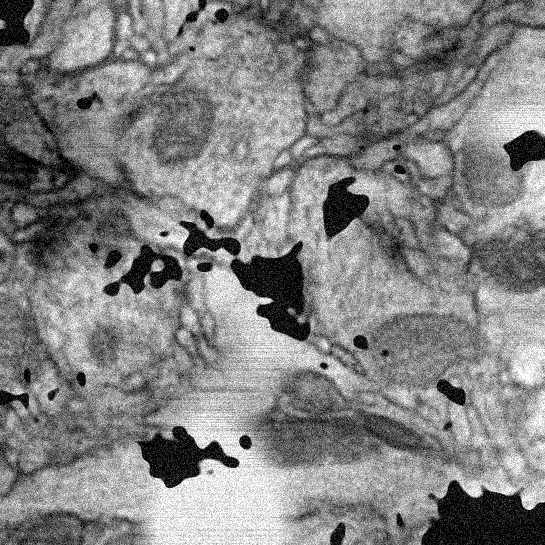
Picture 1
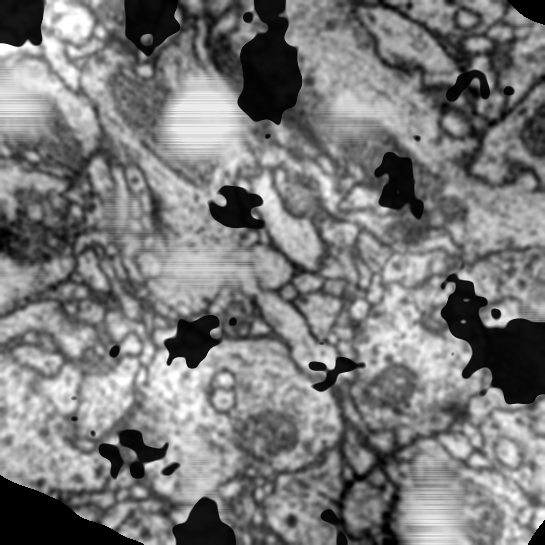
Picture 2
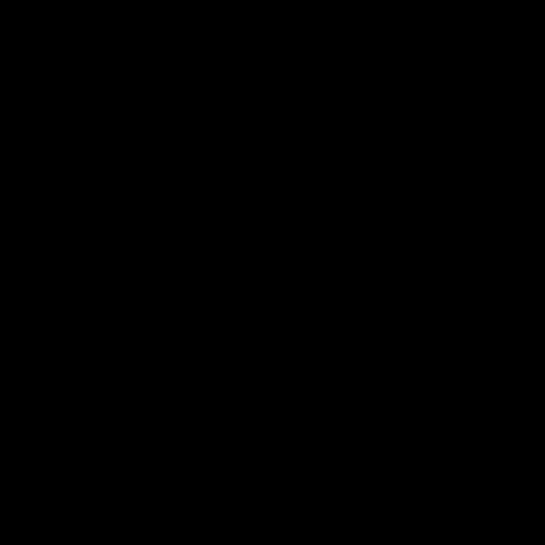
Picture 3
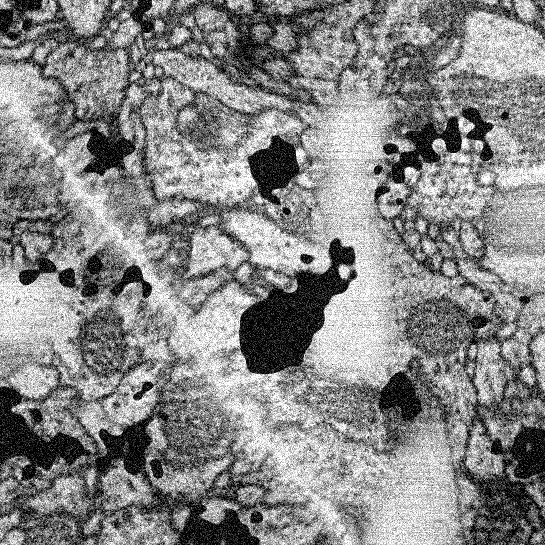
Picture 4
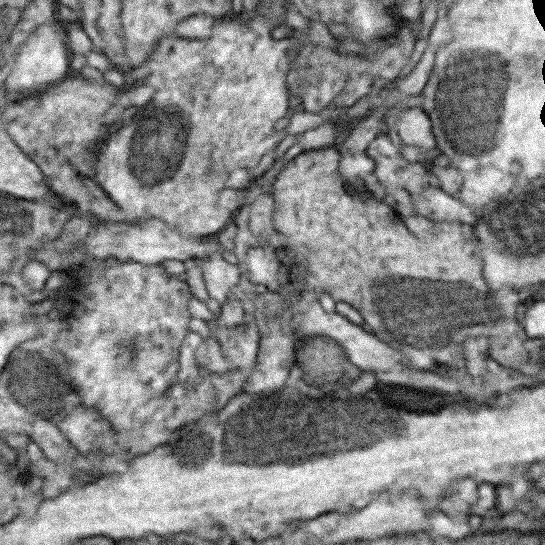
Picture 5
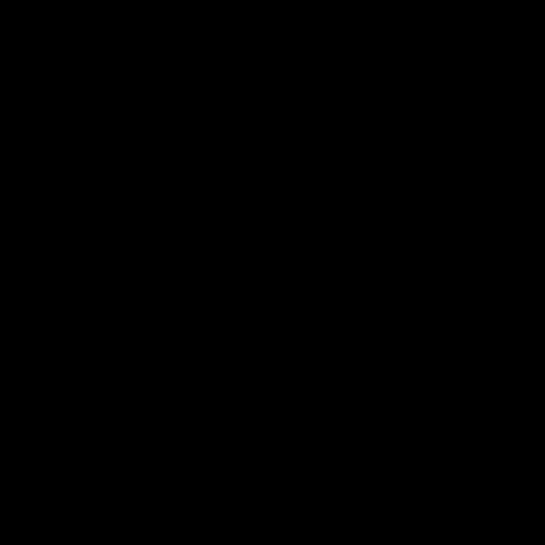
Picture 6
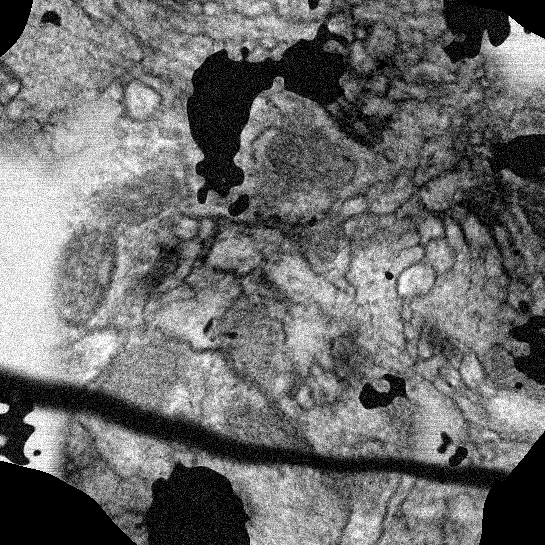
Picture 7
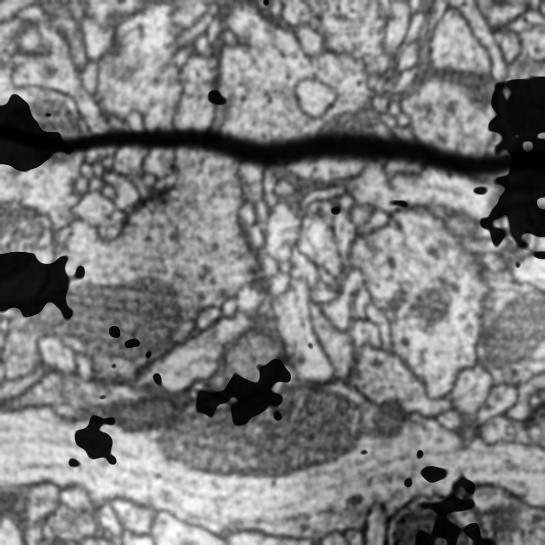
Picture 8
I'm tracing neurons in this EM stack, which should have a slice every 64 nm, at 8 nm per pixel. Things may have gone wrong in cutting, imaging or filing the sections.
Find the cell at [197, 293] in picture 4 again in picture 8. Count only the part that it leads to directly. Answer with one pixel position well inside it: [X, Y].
[322, 294]

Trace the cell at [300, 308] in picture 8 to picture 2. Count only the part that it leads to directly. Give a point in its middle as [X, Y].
[361, 197]

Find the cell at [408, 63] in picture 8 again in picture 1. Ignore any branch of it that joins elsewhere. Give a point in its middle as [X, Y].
[141, 44]

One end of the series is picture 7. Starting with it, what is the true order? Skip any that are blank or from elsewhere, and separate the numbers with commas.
7, 4, 2, 1, 5, 8

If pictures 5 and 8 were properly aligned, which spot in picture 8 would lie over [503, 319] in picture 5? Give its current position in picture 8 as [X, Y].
[21, 333]

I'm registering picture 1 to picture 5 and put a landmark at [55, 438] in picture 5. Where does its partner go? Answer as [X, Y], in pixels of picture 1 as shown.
[33, 409]

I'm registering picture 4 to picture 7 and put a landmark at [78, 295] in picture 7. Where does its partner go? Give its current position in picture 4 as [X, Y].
[102, 351]

